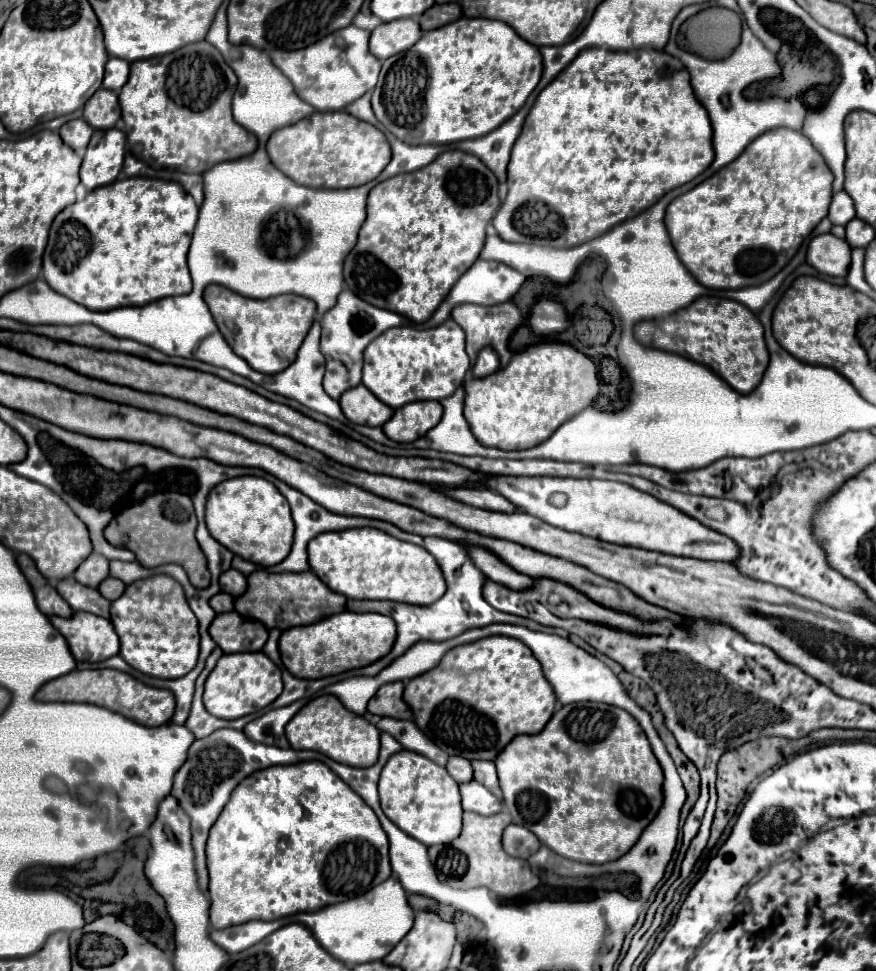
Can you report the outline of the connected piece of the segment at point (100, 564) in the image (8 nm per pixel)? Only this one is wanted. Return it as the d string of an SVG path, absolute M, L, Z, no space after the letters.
M92 552L74 572L74 578L86 586L96 588L108 576L108 558Z

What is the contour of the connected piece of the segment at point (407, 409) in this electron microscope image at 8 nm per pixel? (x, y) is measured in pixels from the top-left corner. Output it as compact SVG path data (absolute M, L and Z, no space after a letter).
M436 400L412 402L394 410L392 418L382 426L384 434L394 442L412 442L434 428L442 418L442 406Z

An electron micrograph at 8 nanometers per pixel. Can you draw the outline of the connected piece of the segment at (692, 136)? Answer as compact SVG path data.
M588 48L588 52L580 52L544 92L538 94L534 106L530 108L524 128L520 132L520 140L516 140L516 148L512 148L512 160L508 164L508 196L496 216L492 218L492 224L498 232L498 236L506 242L526 242L526 244L540 244L540 246L552 246L552 248L572 248L582 242L588 242L616 224L640 214L642 210L656 204L666 192L672 188L678 188L698 174L702 174L710 162L714 160L712 150L712 128L706 108L696 100L694 90L690 86L690 74L684 68L684 64L664 52L658 50L646 50L640 52L612 52L612 50L600 50L600 48Z

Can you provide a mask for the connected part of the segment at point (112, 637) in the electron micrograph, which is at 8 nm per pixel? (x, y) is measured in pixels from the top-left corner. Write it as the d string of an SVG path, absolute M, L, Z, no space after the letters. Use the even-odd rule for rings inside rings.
M74 612L70 618L50 616L50 622L66 638L76 660L100 662L116 656L120 650L114 626L106 618L88 612Z

